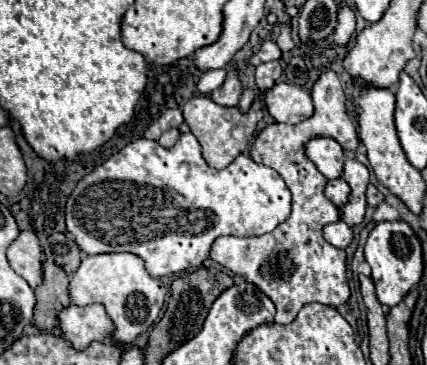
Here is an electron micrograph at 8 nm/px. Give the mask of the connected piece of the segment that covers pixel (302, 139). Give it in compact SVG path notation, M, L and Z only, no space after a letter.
M334 70L320 74L320 80L310 90L314 100L314 114L298 124L268 124L254 138L252 160L274 168L292 192L292 212L290 218L278 224L272 232L264 236L222 236L214 242L210 258L226 266L244 280L256 284L270 296L276 306L276 322L290 324L300 308L308 302L320 302L326 306L340 306L348 300L350 288L346 280L346 252L328 244L322 236L322 226L338 220L338 208L330 204L324 196L326 178L314 168L314 164L304 154L304 144L310 136L322 134L340 142L346 152L356 152L360 146L356 128L346 114L346 94L344 86Z

